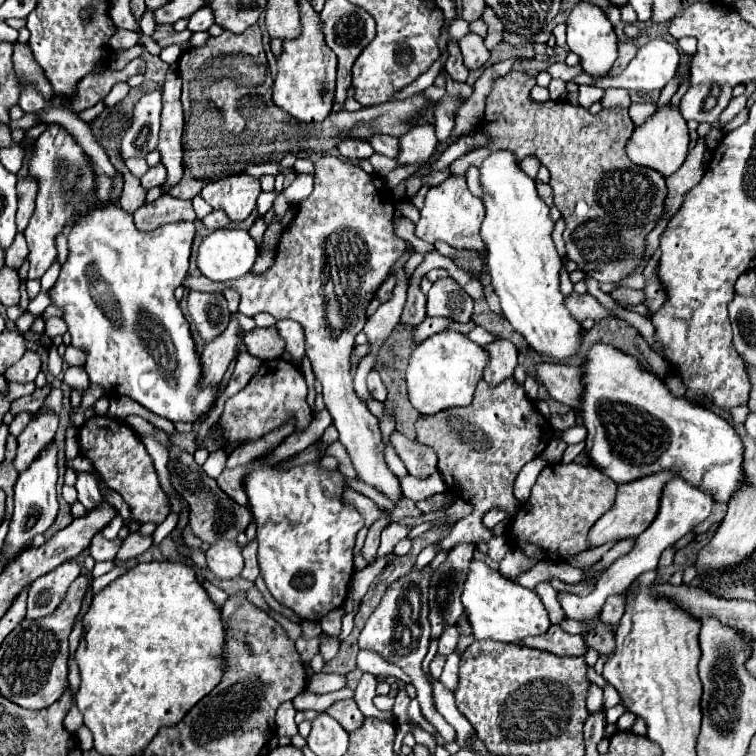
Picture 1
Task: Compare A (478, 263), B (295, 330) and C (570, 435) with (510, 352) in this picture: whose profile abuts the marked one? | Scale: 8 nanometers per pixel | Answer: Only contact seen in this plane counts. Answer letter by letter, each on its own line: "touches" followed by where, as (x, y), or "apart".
A: apart
B: apart
C: apart

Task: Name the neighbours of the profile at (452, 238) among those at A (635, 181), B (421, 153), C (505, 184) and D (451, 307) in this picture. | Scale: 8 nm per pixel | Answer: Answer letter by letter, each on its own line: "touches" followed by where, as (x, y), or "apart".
A: touches (457, 175)
B: apart
C: touches (480, 228)
D: apart

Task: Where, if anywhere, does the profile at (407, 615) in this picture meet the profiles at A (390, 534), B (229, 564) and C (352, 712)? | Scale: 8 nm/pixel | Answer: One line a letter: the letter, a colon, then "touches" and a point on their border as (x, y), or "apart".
A: apart
B: apart
C: apart

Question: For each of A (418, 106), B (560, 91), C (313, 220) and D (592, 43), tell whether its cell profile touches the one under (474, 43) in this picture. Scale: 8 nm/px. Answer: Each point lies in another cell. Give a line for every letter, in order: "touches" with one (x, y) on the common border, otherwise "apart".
A: apart
B: apart
C: apart
D: apart

